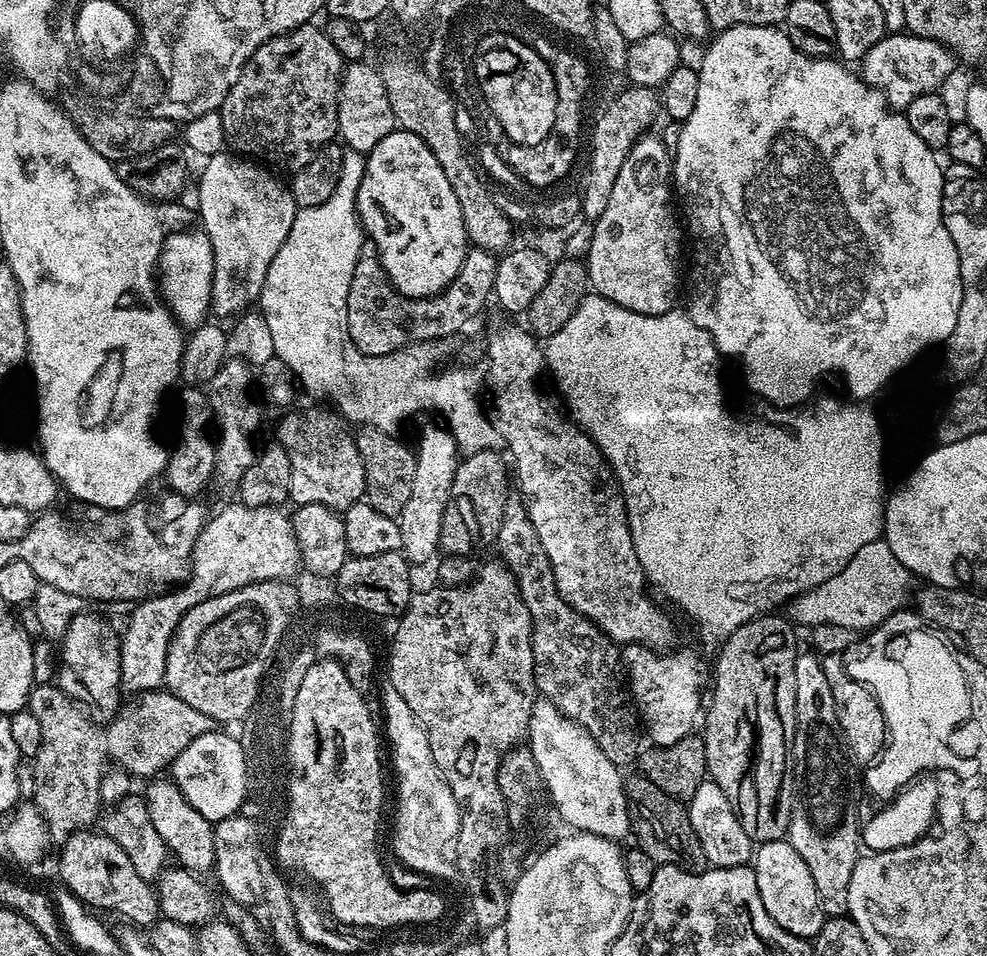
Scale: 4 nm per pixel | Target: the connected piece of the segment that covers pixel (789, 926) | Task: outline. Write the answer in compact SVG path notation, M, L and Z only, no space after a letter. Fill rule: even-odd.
M787 839L771 840L759 845L754 852L754 867L758 894L762 894L762 906L766 906L766 914L795 936L815 938L818 930L822 930L825 922L824 911L818 902L818 890L814 890L814 878L810 875L810 866L802 862L802 854L794 850Z

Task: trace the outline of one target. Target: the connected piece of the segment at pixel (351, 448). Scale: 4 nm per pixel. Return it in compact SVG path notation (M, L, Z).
M308 408L305 412L296 412L297 410L289 411L280 420L280 425L277 426L276 432L278 435L278 443L286 450L287 457L290 458L290 500L293 505L299 506L301 504L321 504L333 510L343 510L357 503L363 497L364 483L366 482L366 474L362 470L362 458L358 454L358 446L354 439L353 433L348 433L349 429L346 427L345 421L341 419L335 411L327 412L324 408Z

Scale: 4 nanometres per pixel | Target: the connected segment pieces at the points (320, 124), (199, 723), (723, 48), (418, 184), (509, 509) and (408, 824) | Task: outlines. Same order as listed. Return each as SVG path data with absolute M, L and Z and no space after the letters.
M312 22L302 24L291 32L283 32L258 46L218 109L229 149L261 165L281 168L287 174L302 170L302 166L306 166L306 162L314 158L319 148L333 143L338 136L336 119L340 102L340 78L346 62L340 57L338 50L334 50L334 42L326 38L323 27L315 28L314 25Z
M167 690L145 692L137 700L140 701L129 712L124 710L119 713L120 736L116 736L116 744L112 744L112 748L116 748L116 756L120 756L120 761L128 760L128 767L124 771L136 768L132 775L136 778L155 777L159 773L156 771L159 768L167 769L172 761L178 758L178 754L182 754L182 750L186 750L186 746L190 746L190 742L194 742L194 738L202 738L202 734L213 731L218 724L214 718L202 714L202 710L194 710L194 706L182 702L182 698L178 698Z
M736 24L732 28L723 29L717 36L720 37L716 41L713 39L707 45L709 48L705 50L700 64L698 63L700 74L698 78L698 103L694 105L694 110L690 113L690 118L682 123L681 138L678 141L677 150L674 153L672 162L674 196L678 201L679 207L680 204L684 207L685 217L683 216L683 219L686 221L687 235L689 232L696 239L696 265L692 268L692 293L688 296L686 311L692 317L695 317L699 321L699 324L703 324L703 326L711 331L716 347L724 355L732 358L743 358L748 361L748 368L752 368L752 375L746 379L746 383L752 387L752 391L757 397L769 403L788 408L803 405L808 394L808 388L812 386L812 380L815 380L820 372L827 371L833 375L850 378L852 385L855 385L853 392L857 392L864 399L867 399L875 388L880 388L880 384L884 384L884 380L888 380L888 376L892 376L892 372L896 372L896 368L900 368L900 364L904 364L904 360L908 360L908 356L918 354L923 357L927 353L927 348L932 348L935 344L943 345L951 338L951 334L954 331L958 308L962 304L966 285L959 276L958 251L955 250L954 241L950 238L949 231L943 225L942 198L944 168L942 164L936 161L937 153L933 149L928 148L926 142L922 142L922 138L918 138L918 134L914 134L914 130L910 130L910 122L908 121L907 115L890 108L883 93L864 83L855 71L852 73L848 69L851 67L845 66L843 63L837 62L832 58L807 56L806 53L799 52L790 42L787 31L781 30L776 26L767 28L766 26Z
M403 130L391 132L382 138L382 142L378 142L378 146L374 146L372 152L367 153L356 195L356 215L360 218L367 239L375 242L390 282L409 300L438 296L445 288L449 288L470 251L458 197L450 187L446 174L442 174L438 158L434 158L430 146L426 146L418 134Z
M509 495L502 510L502 526L494 545L499 559L512 572L520 591L520 601L532 619L532 657L536 663L534 679L539 695L553 703L558 711L581 724L594 738L610 762L625 766L642 751L642 724L629 697L620 693L616 681L617 645L592 621L579 616L558 594L554 570L519 495Z
M388 682L379 689L378 695L384 702L384 715L382 717L382 728L388 731L388 740L392 748L392 760L396 763L394 768L395 779L398 780L401 776L404 776L404 824L394 824L394 834L396 837L392 840L392 852L394 856L401 861L407 868L417 869L422 875L427 878L436 880L456 880L458 873L456 870L456 835L460 828L460 804L454 798L454 794L450 790L450 786L444 780L444 777L440 775L439 770L436 769L436 763L432 757L432 751L430 750L430 742L428 741L428 735L424 733L424 727L418 722L418 718L414 714L414 710L410 710L410 706L406 706L406 698L402 698L402 694L398 694L398 690L394 690L392 683Z

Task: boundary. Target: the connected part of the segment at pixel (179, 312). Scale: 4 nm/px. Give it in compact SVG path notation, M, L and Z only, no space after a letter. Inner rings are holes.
M203 230L170 233L164 239L158 265L158 292L181 329L196 329L209 319L214 270L214 250Z

